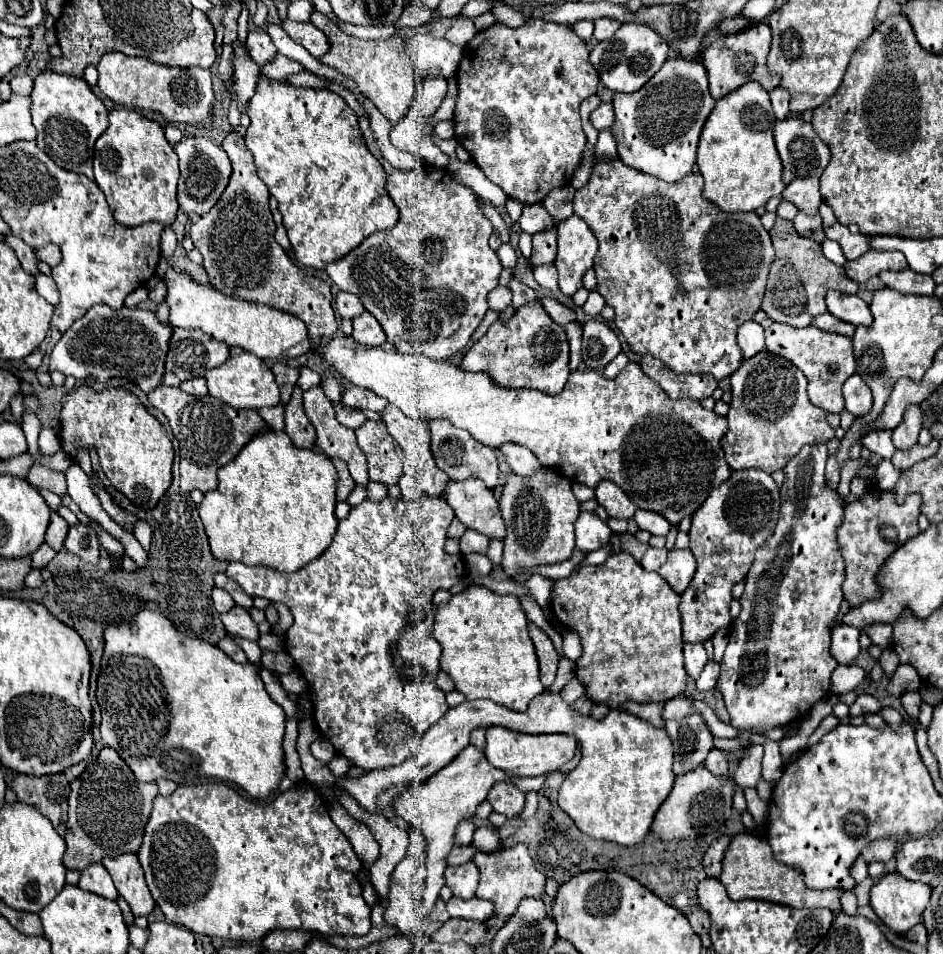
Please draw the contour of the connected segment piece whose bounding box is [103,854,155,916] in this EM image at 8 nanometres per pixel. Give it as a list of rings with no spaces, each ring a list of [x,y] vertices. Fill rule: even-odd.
[[[135,854],[103,858],[103,866],[111,874],[119,896],[131,906],[131,912],[135,916],[147,916],[153,910],[155,900],[145,884],[143,868]]]

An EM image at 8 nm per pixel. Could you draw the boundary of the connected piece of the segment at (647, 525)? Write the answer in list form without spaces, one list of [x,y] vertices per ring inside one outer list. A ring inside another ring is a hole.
[[[637,510],[635,522],[641,530],[647,530],[649,534],[659,534],[659,536],[665,536],[667,530],[671,528],[671,524],[661,514],[649,512],[649,510]]]

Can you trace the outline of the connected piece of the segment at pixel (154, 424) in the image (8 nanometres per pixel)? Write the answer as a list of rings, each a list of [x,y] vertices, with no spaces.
[[[81,384],[77,390],[63,396],[61,404],[63,450],[73,456],[77,446],[95,446],[109,482],[135,504],[155,508],[171,484],[171,464],[175,454],[161,422],[139,402],[133,392],[121,386],[97,392],[91,386]]]

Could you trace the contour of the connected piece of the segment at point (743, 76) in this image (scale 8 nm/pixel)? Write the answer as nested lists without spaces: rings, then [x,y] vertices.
[[[759,24],[759,26],[753,26],[753,28],[747,28],[739,34],[731,34],[727,38],[719,38],[715,40],[709,48],[705,48],[705,54],[703,54],[703,66],[707,68],[707,76],[709,76],[709,90],[711,90],[711,96],[715,100],[727,96],[729,92],[741,88],[743,84],[755,80],[759,82],[767,92],[775,90],[781,82],[781,78],[777,76],[771,76],[767,72],[767,54],[769,54],[769,46],[771,46],[771,30],[767,24]]]

